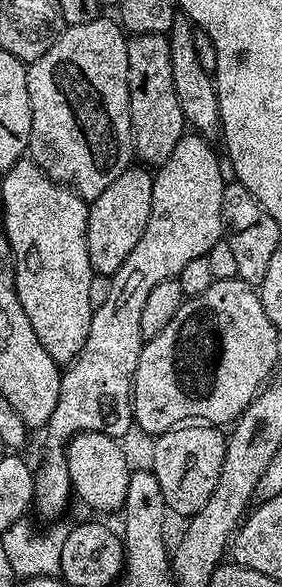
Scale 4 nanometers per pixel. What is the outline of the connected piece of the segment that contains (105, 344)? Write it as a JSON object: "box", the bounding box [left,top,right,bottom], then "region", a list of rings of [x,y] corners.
{"box":[33,132,227,517],"region":[[[187,132],[176,143],[172,155],[163,165],[157,166],[153,174],[151,214],[148,215],[144,233],[131,253],[123,261],[123,265],[110,277],[112,291],[108,291],[108,300],[99,309],[94,310],[92,323],[88,327],[88,339],[78,360],[65,366],[60,383],[60,399],[56,399],[56,411],[52,411],[52,419],[45,425],[46,445],[50,450],[43,455],[42,466],[37,466],[34,475],[33,508],[38,509],[42,517],[49,513],[58,513],[69,501],[72,501],[68,463],[66,462],[66,443],[78,433],[103,433],[115,439],[122,439],[134,425],[134,372],[142,354],[144,338],[140,331],[140,311],[144,311],[144,302],[156,283],[173,281],[184,271],[192,259],[206,256],[206,252],[215,243],[223,240],[222,224],[222,192],[227,182],[222,181],[222,165],[218,162],[218,153],[209,145],[205,136],[197,132]]]}

